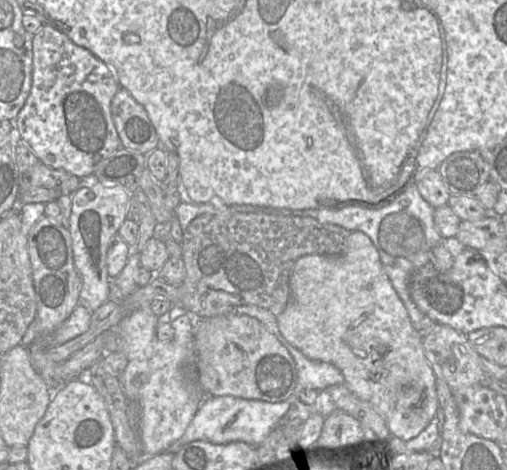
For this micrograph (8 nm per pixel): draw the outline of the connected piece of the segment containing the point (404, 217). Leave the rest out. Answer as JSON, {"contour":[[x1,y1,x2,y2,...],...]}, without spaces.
{"contour":[[415,185,407,186,389,204,380,208,365,208,360,206,344,206,329,209,274,209,270,207,253,206,248,204,225,203,220,200,211,200,206,203,197,203,187,195,184,187,179,187,182,202,174,210,174,216,184,231,189,223,202,214,219,213,263,213,272,215,295,215,311,217,320,223,334,224,353,232,361,231,368,236,377,249,381,263,384,267,394,290,405,306,410,321,419,323,425,314,413,302,408,288,411,276,418,269,429,264,432,250,440,243,445,243,453,253,460,254,465,248,456,238,443,239,434,223,434,208,420,195]]}

